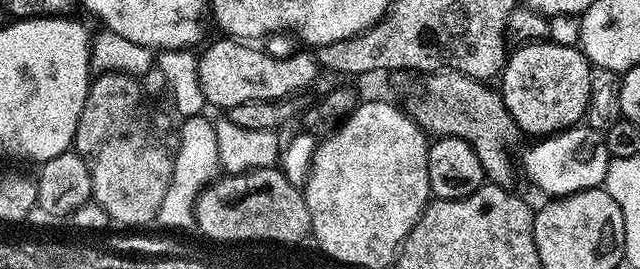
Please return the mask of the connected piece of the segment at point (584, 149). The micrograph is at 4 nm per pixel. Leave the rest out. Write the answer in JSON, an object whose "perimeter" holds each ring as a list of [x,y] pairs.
{"perimeter":[[[578,125],[569,128],[568,131],[558,131],[557,134],[542,138],[534,143],[537,144],[525,155],[525,171],[533,178],[533,183],[539,190],[546,191],[546,196],[573,195],[576,191],[586,191],[604,184],[611,156],[602,132],[591,129],[587,125]]]}

